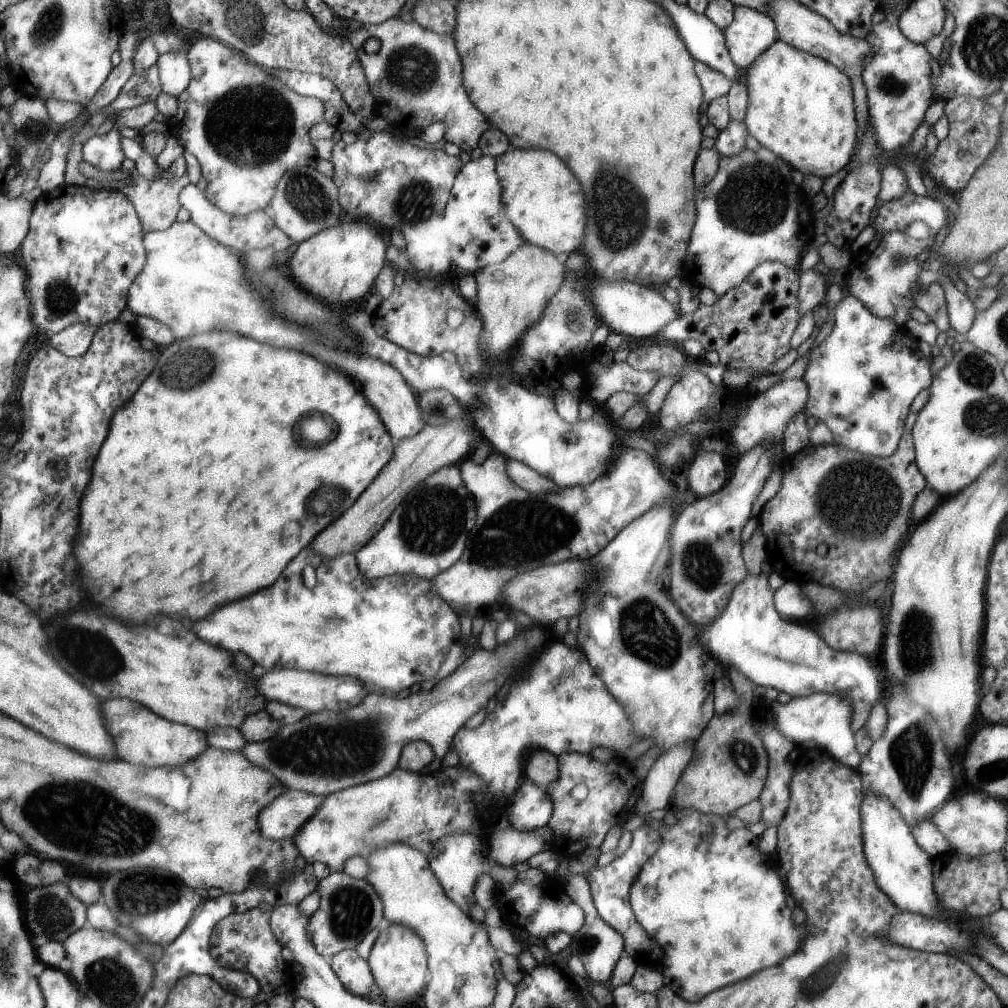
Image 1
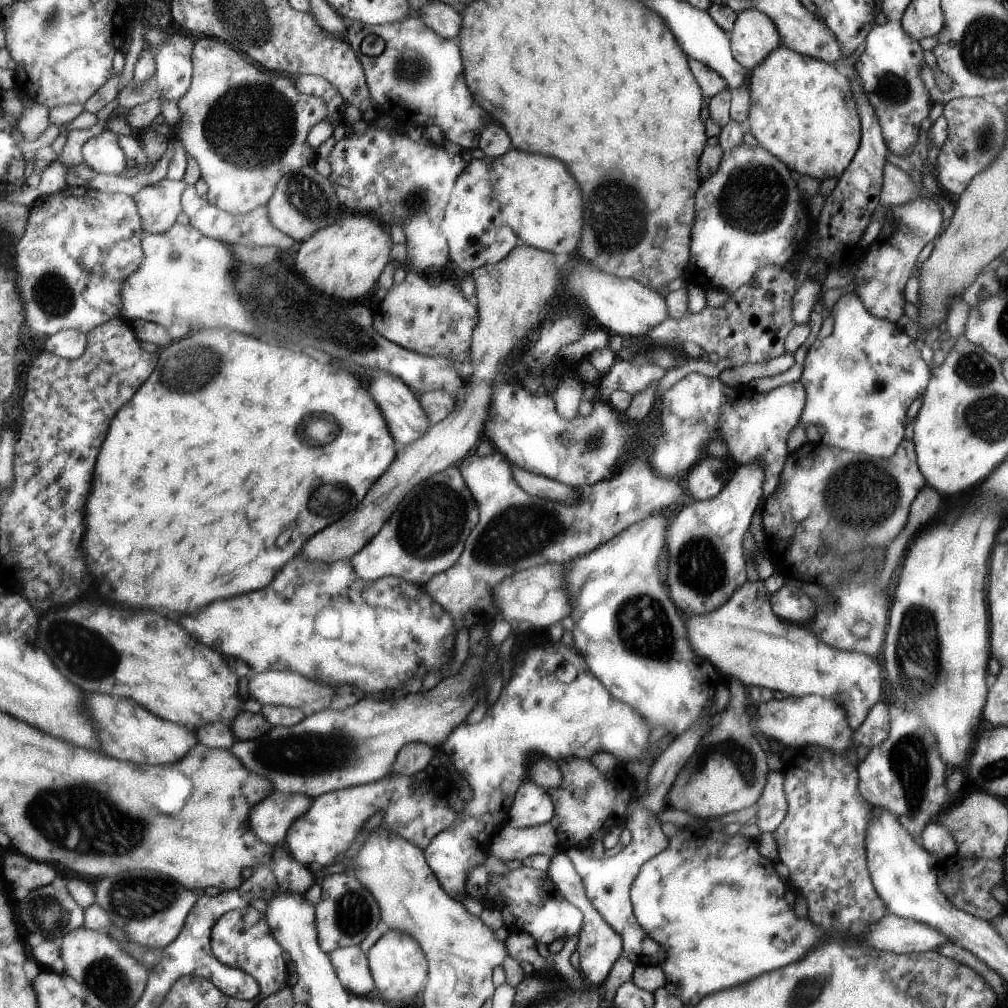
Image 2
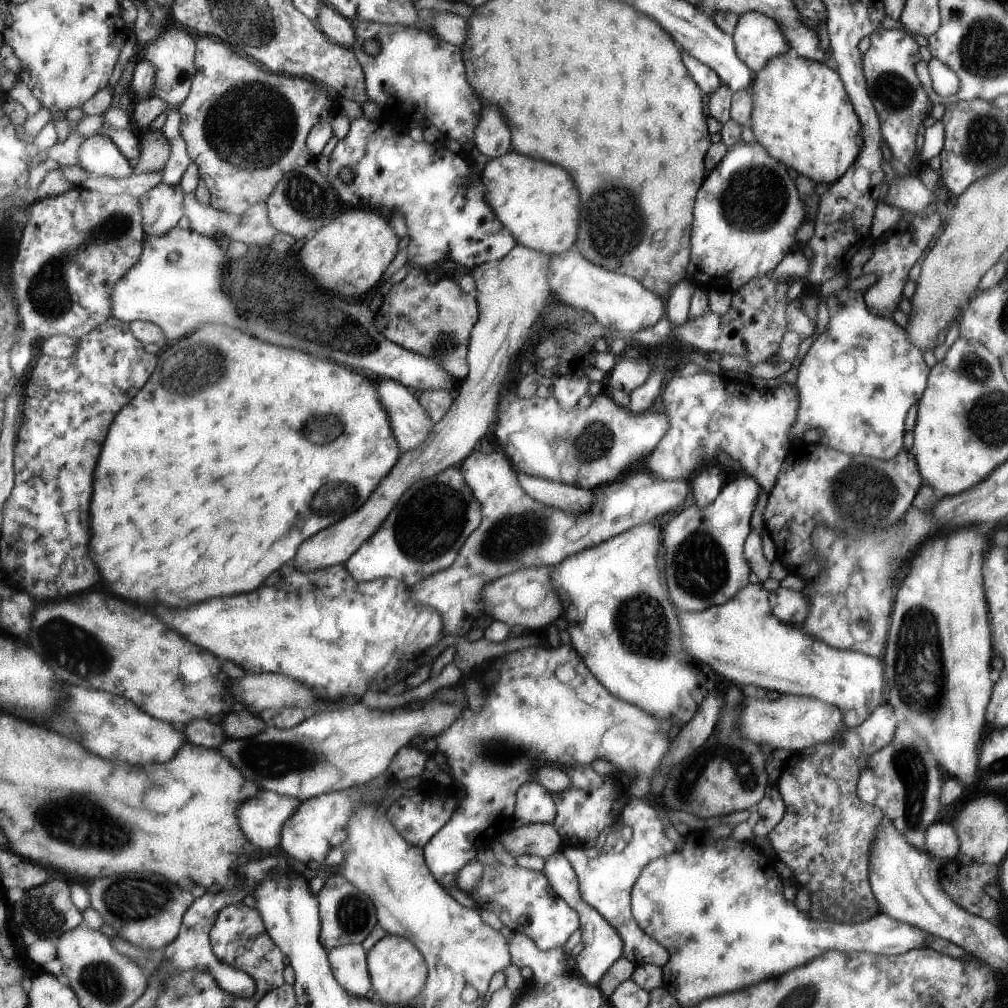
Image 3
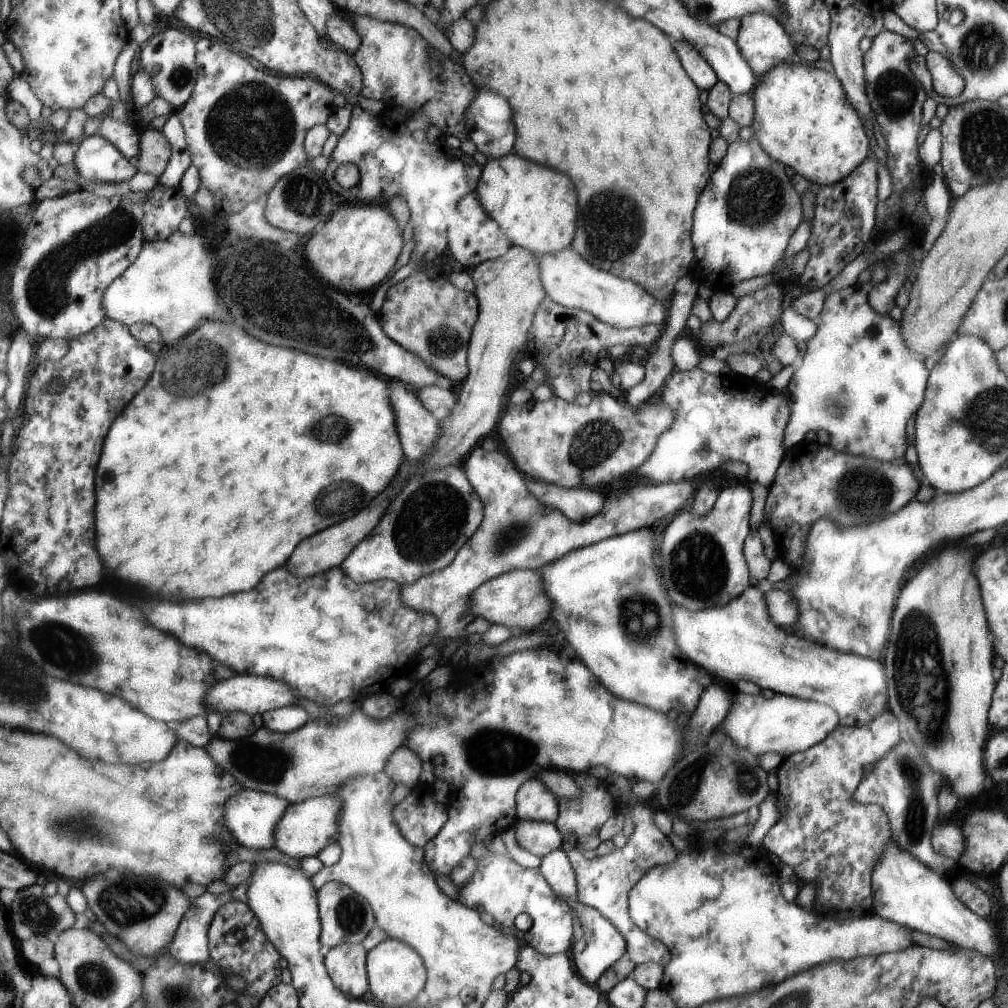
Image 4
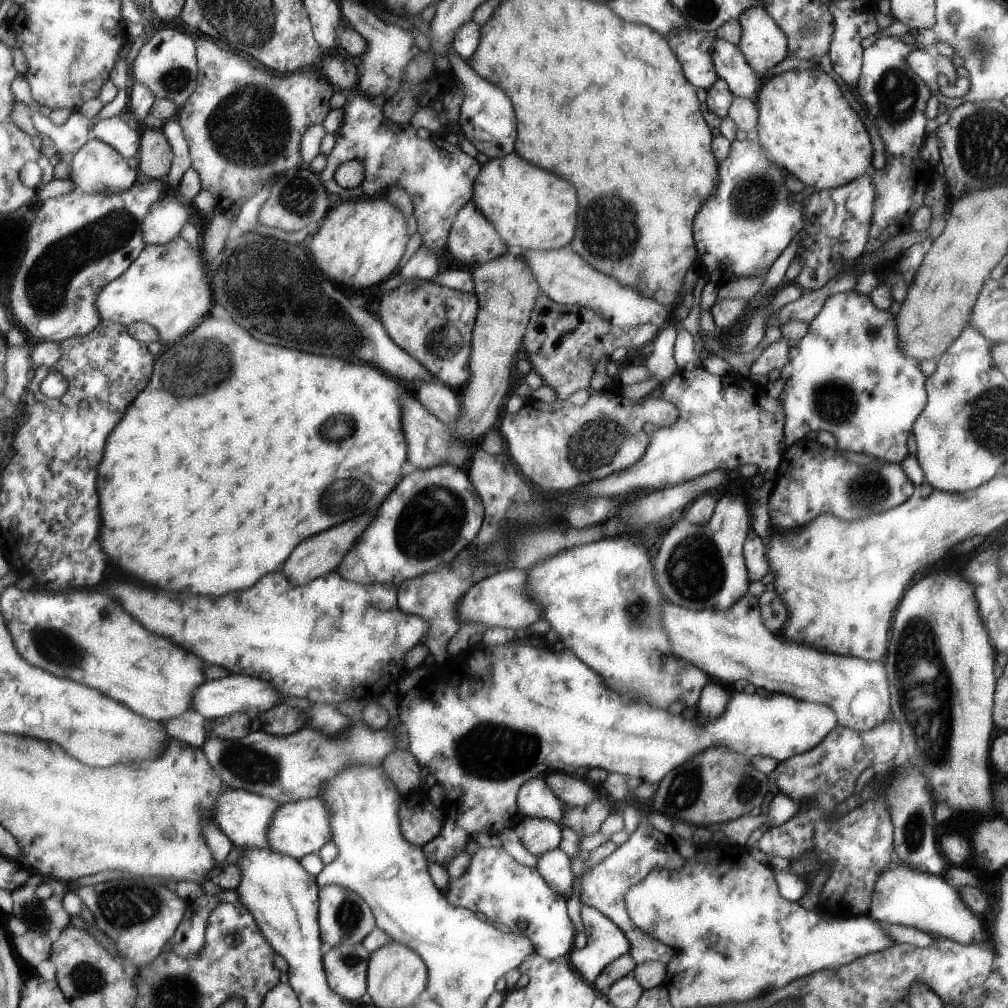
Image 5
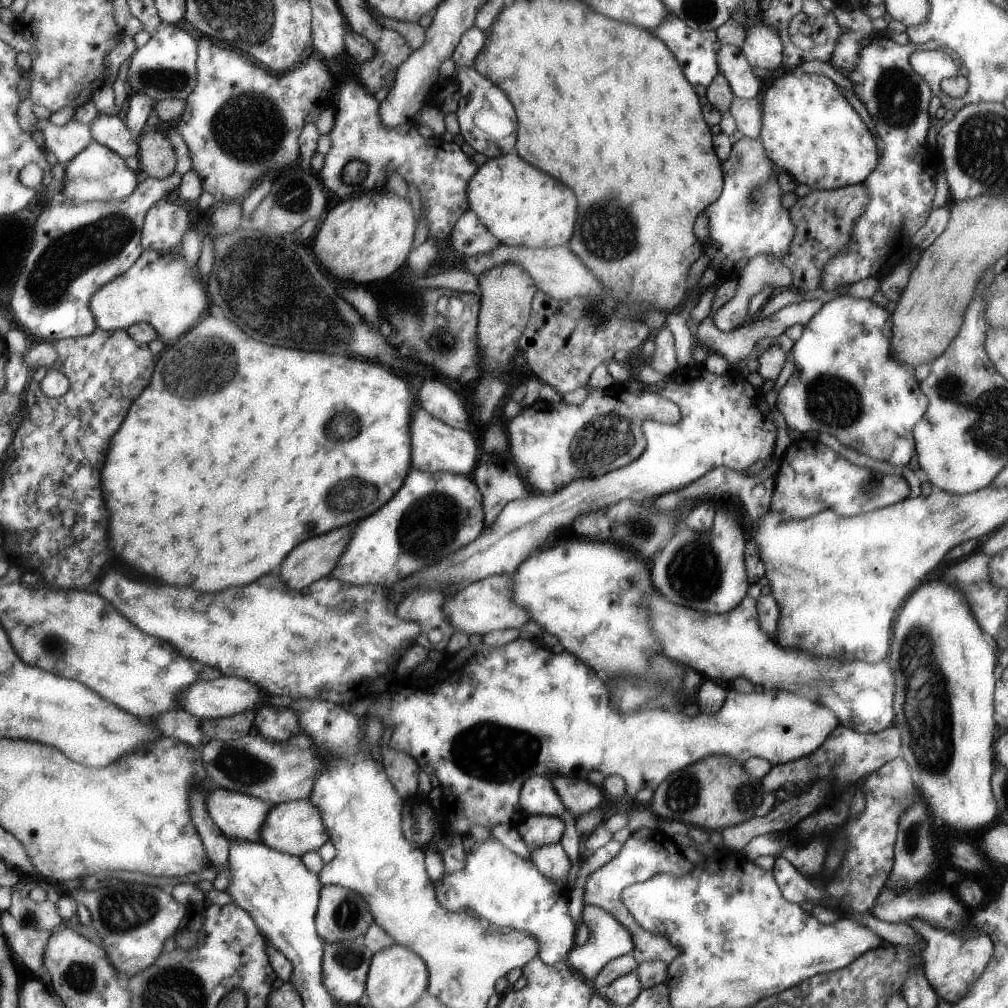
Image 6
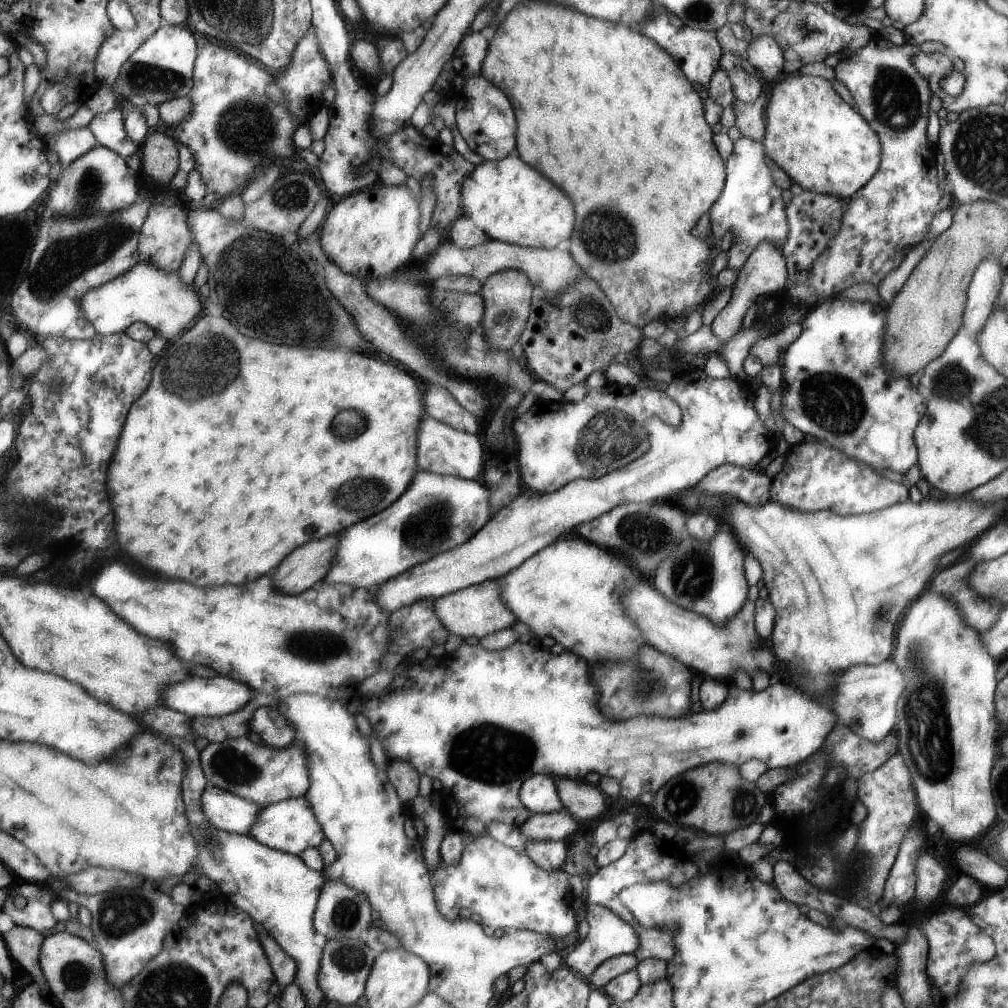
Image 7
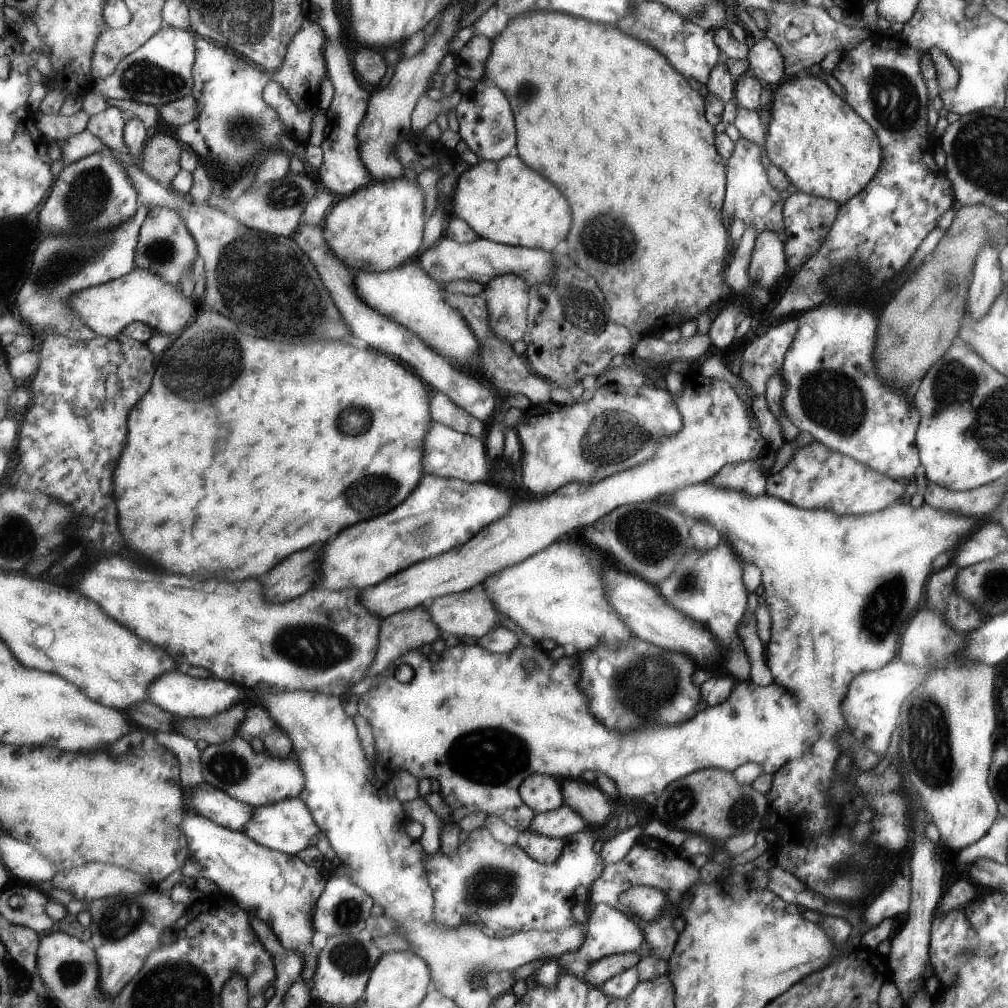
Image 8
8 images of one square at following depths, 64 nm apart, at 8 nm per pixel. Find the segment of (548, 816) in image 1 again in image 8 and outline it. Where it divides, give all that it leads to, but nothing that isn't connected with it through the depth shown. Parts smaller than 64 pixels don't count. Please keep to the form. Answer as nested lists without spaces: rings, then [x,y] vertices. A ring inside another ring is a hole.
[[[536,773],[529,776],[529,779],[521,784],[520,793],[522,800],[535,813],[553,811],[565,802],[561,779],[553,775]]]

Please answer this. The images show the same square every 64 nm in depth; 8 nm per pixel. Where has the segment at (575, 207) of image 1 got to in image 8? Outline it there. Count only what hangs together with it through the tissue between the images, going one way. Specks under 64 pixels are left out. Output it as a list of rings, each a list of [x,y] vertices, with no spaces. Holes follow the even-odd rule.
[[[512,154],[494,162],[480,160],[478,164],[468,167],[453,190],[451,210],[456,217],[465,220],[482,239],[545,251],[555,251],[556,246],[568,236],[572,222],[570,206],[560,190]]]

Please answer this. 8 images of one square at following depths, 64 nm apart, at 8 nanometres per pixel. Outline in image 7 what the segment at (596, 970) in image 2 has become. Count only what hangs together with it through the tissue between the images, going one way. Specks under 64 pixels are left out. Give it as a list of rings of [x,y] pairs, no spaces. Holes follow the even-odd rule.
[[[525,840],[524,852],[546,872],[558,871],[563,867],[566,856],[569,855],[563,840],[559,841],[528,841]],[[600,905],[585,906],[582,916],[587,919],[591,930],[583,941],[579,941],[577,946],[566,952],[564,964],[568,965],[574,972],[579,972],[584,978],[588,979],[605,960],[633,953],[640,946],[640,936],[635,928],[609,908]]]

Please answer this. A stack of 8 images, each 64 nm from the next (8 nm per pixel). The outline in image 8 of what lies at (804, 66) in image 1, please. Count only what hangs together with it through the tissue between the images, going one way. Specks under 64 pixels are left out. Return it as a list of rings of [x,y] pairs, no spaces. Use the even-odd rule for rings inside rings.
[[[808,73],[786,77],[769,97],[767,104],[771,114],[765,142],[768,161],[780,167],[786,173],[788,182],[792,182],[803,193],[824,196],[841,206],[864,190],[880,170],[880,160],[884,160],[884,154],[880,154],[882,146],[878,142],[879,136],[874,134],[869,122],[844,102],[844,98],[830,90],[825,80]]]

